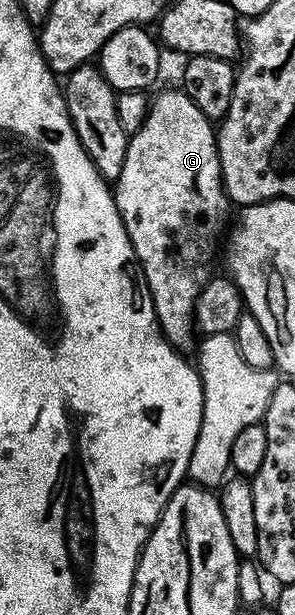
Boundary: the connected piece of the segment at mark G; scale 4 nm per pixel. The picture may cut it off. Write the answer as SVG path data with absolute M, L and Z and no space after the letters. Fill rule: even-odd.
M183 90L160 92L156 97L153 95L148 105L147 118L142 122L142 126L137 132L131 133L128 149L126 150L126 158L122 162L122 174L114 181L114 195L116 197L116 205L118 206L118 214L126 226L126 234L130 238L132 248L136 252L136 262L140 265L144 283L148 285L148 293L152 295L156 317L160 320L164 337L178 350L185 350L184 348L188 348L192 344L194 305L198 294L210 279L208 267L211 266L212 255L216 252L216 239L219 238L220 231L222 231L221 236L225 231L224 219L228 216L228 208L230 209L228 195L224 192L224 180L220 177L220 155L216 145L216 134L217 129L214 127L213 121L208 120L206 114L202 114L202 110L198 110L198 106L194 106L192 99Z

